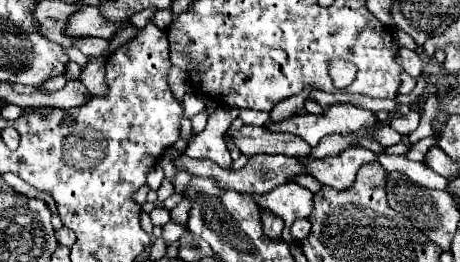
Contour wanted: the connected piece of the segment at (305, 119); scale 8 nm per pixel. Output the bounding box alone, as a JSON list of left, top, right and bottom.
[265,103,377,149]

